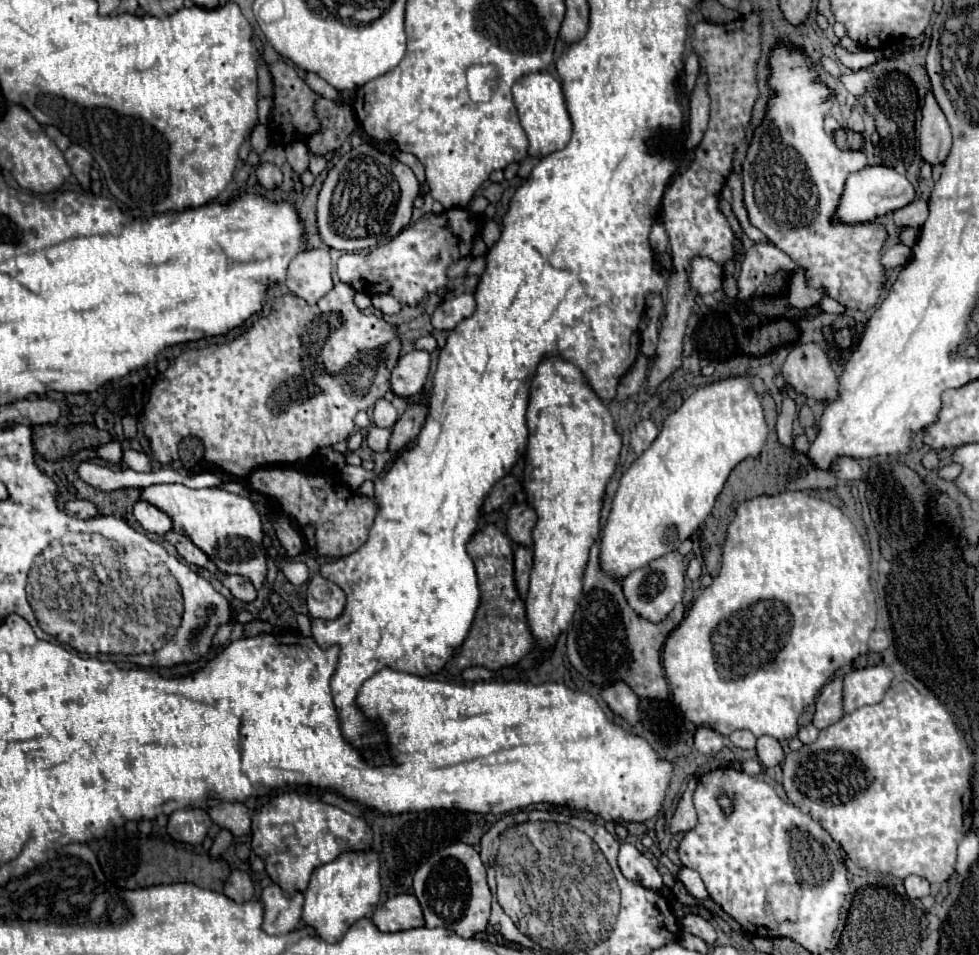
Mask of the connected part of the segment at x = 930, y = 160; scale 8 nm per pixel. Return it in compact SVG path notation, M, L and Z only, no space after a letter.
M926 95L926 103L922 107L922 129L920 129L920 153L928 165L942 165L950 153L952 135L946 123L946 117L934 95Z

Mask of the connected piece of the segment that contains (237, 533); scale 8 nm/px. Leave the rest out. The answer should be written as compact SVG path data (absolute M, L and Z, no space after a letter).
M180 483L152 485L142 491L142 499L168 513L176 529L182 529L198 549L202 549L222 573L246 577L256 589L266 581L268 551L264 547L264 531L252 501L226 493L222 489L190 489Z

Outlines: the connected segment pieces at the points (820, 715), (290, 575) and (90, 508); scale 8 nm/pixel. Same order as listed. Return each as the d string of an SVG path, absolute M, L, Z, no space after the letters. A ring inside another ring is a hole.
M834 679L822 687L822 693L816 699L816 713L814 713L814 727L826 729L828 725L840 721L844 717L844 681Z
M278 561L278 567L284 571L286 579L290 579L292 585L304 585L310 579L310 571L304 563L290 563L290 561Z
M80 499L68 501L68 503L64 505L64 511L70 513L72 517L78 517L78 519L90 519L90 517L98 515L98 513L96 513L96 507L94 507L92 503L88 503L88 501L80 501Z

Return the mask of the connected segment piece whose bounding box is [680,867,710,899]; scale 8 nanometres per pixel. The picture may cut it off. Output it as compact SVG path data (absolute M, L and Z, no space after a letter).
M682 867L682 871L680 871L680 881L684 883L686 891L688 891L690 895L694 895L696 899L710 899L708 891L706 891L706 887L704 887L704 883L702 883L702 879L700 879L700 875L698 875L696 871L692 871L692 869L688 869L688 867Z

